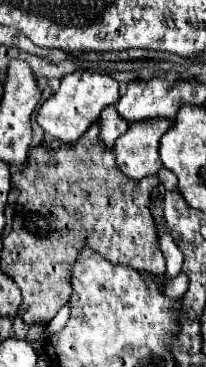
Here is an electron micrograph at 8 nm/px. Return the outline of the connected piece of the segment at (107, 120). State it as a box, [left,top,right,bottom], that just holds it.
[100,107,128,149]

